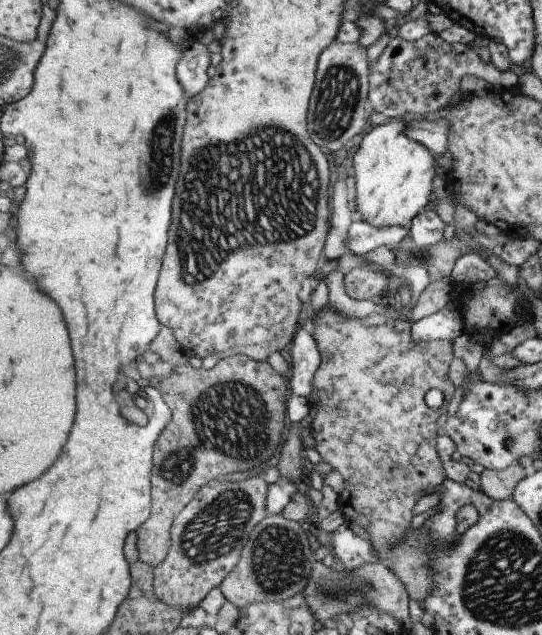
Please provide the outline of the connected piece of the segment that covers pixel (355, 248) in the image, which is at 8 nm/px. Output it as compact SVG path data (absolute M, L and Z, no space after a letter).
M354 218L347 229L345 245L349 249L349 252L357 255L365 255L369 251L379 249L381 245L385 245L387 248L395 247L407 235L410 235L407 227L395 226L377 229L371 223L365 223L362 219Z

